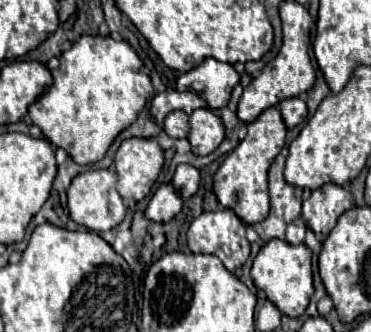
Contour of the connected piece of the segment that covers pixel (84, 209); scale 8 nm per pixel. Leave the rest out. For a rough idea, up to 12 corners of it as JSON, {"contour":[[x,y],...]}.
{"contour":[[114,168],[78,174],[68,188],[76,224],[116,228],[126,206]]}

